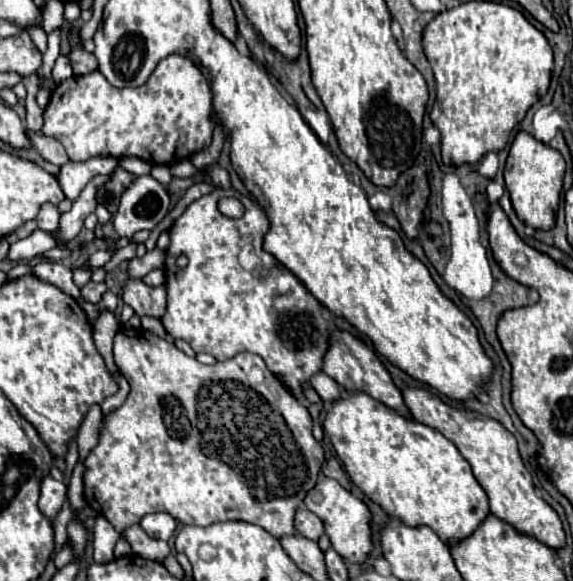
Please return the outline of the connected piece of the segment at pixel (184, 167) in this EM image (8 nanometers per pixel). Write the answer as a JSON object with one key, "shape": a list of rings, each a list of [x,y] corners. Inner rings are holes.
{"shape":[[[183,160],[183,162],[177,162],[177,164],[171,166],[171,174],[173,174],[173,176],[185,178],[185,176],[193,176],[195,172],[197,172],[197,168],[195,168],[189,160]]]}

